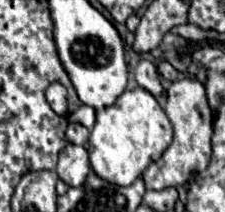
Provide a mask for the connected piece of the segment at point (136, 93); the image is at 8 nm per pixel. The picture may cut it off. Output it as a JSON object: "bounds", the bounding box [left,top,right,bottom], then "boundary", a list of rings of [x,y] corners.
{"bounds":[87,87,173,185],"boundary":[[[141,87],[123,91],[113,105],[99,109],[97,115],[99,119],[91,131],[87,151],[93,171],[109,183],[131,185],[137,177],[141,177],[149,163],[157,161],[163,155],[163,151],[173,141],[171,121],[167,119],[157,99]]]}

